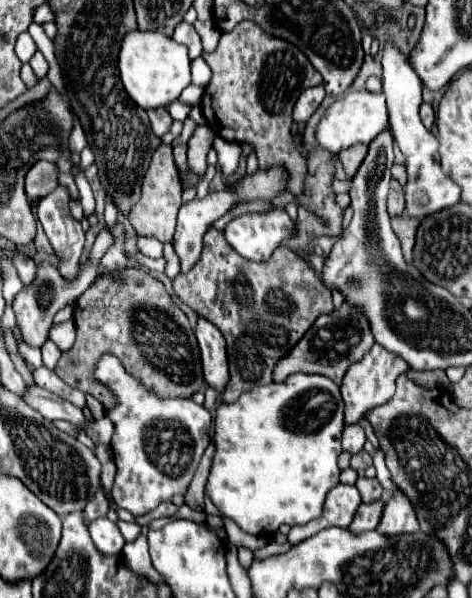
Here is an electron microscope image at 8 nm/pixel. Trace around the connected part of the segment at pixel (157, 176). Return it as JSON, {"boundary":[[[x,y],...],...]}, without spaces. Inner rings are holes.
{"boundary":[[[161,144],[153,152],[153,160],[149,164],[145,178],[143,178],[141,200],[135,204],[135,208],[129,212],[127,218],[139,236],[153,236],[161,242],[167,242],[167,240],[171,242],[179,206],[181,206],[181,182],[179,182],[179,174],[177,174],[173,156],[171,156],[171,146]]]}

